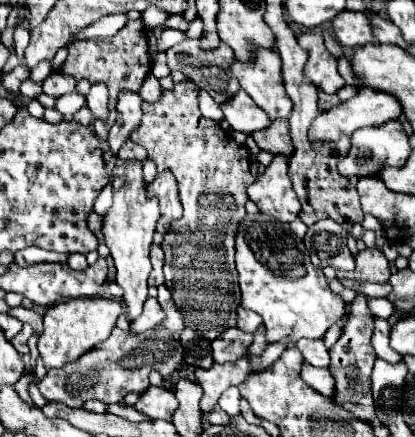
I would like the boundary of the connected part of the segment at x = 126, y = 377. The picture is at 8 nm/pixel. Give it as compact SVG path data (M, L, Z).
M165 307L167 321L147 333L131 333L113 329L111 337L103 341L93 351L85 353L83 359L69 363L59 371L49 371L43 381L39 381L39 391L47 401L59 401L67 407L81 407L89 399L99 399L107 405L119 403L127 393L143 393L149 387L149 373L159 371L163 377L179 371L183 365L183 345L179 335L185 327L183 317L175 307Z

